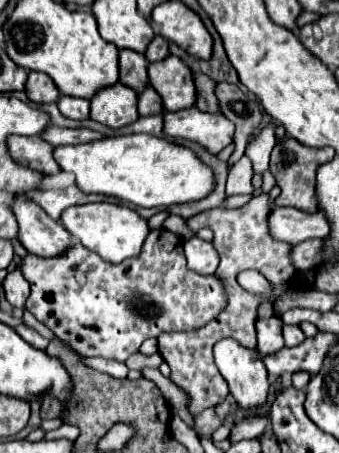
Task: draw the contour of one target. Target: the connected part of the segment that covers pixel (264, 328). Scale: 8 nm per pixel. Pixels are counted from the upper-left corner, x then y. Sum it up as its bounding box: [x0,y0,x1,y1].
[256,315,284,355]

